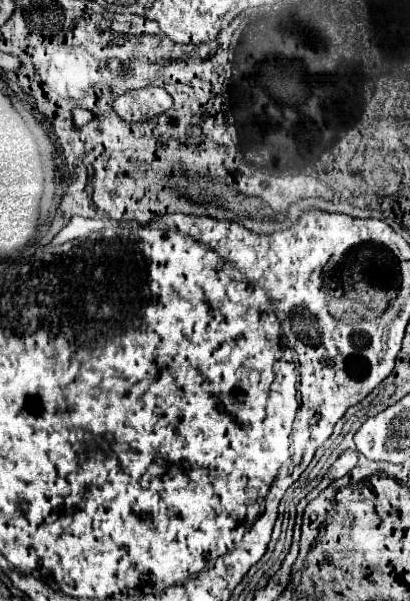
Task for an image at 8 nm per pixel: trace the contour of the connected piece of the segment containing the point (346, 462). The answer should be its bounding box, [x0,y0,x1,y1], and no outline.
[327,450,357,480]

